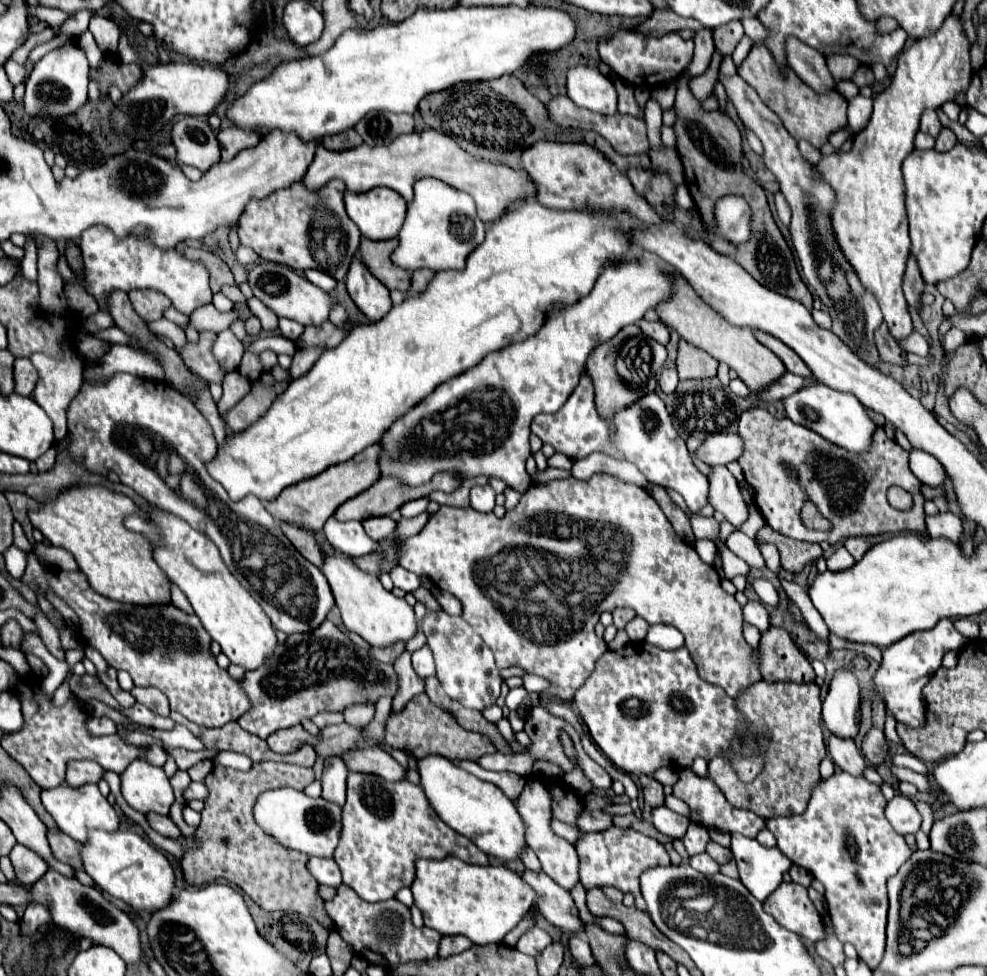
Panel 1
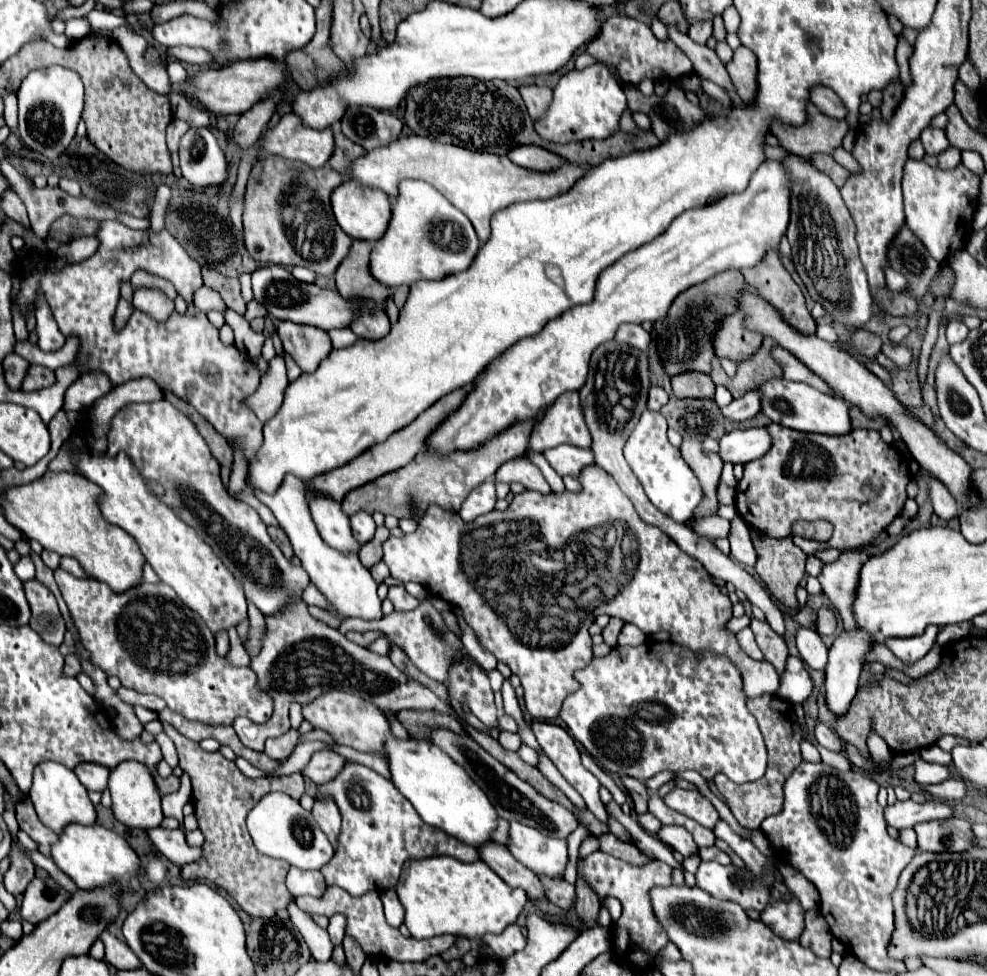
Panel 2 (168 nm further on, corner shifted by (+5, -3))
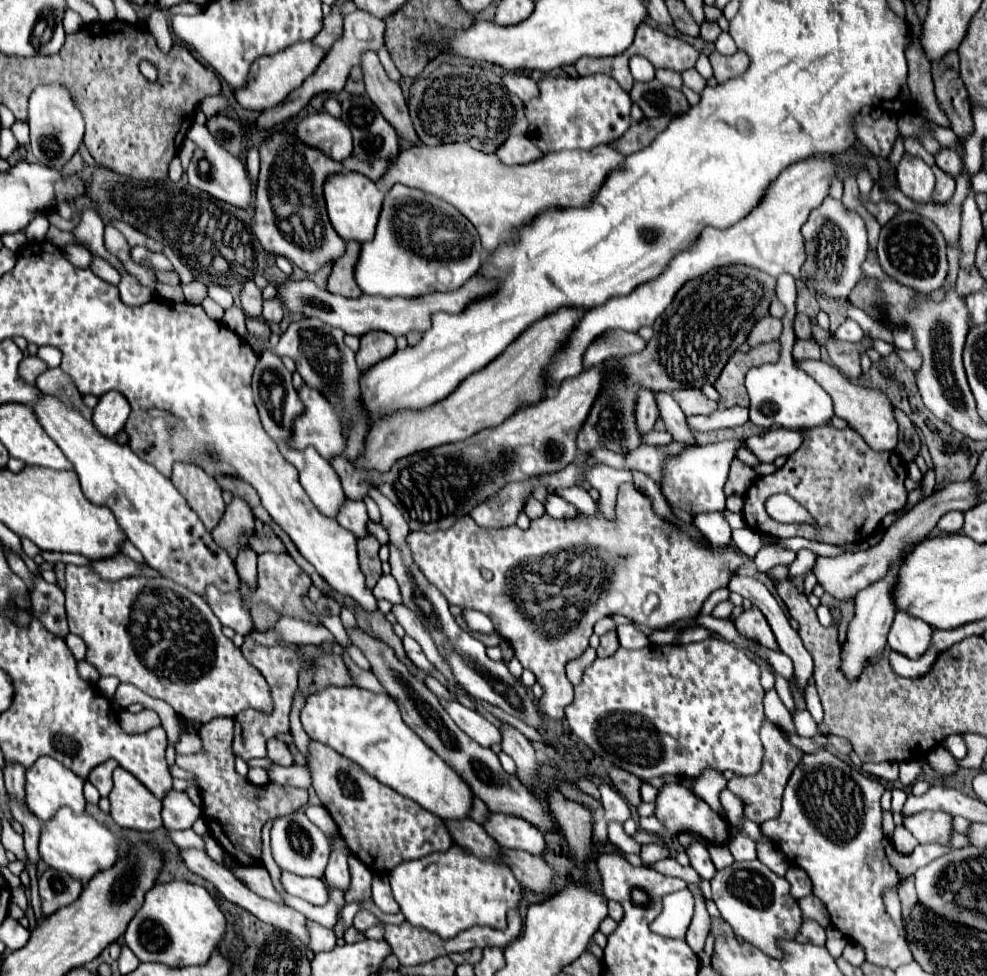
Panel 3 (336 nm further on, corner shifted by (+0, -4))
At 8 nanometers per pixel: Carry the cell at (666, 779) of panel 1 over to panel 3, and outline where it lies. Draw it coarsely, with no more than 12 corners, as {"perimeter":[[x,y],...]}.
{"perimeter":[[727,788],[720,793],[720,802],[729,812],[729,824],[739,828],[743,816],[741,800]]}

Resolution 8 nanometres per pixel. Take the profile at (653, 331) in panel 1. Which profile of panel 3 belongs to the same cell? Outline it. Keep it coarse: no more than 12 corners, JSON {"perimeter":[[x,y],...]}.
{"perimeter":[[609,330],[585,352],[595,366],[613,356],[641,352],[647,342],[637,332]]}

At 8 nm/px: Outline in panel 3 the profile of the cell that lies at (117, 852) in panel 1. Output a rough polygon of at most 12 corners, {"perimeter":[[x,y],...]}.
{"perimeter":[[89,814],[43,822],[39,854],[89,882],[119,860],[117,838]]}

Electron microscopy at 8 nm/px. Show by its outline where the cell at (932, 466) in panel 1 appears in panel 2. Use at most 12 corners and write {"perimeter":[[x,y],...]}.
{"perimeter":[[926,475],[934,513],[944,521],[958,517],[958,505],[948,489]]}

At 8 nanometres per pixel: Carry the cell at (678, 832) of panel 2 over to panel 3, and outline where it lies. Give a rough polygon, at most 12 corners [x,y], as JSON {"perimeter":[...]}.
{"perimeter":[[703,844],[685,848],[691,866],[701,878],[711,880],[717,870]]}

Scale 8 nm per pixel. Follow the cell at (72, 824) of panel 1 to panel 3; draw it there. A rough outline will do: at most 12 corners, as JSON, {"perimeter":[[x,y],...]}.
{"perimeter":[[51,756],[27,770],[27,806],[43,822],[85,814],[85,780]]}

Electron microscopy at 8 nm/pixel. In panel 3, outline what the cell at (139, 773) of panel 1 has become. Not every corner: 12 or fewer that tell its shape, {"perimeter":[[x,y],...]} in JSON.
{"perimeter":[[113,772],[111,818],[121,828],[163,826],[157,800],[131,772]]}

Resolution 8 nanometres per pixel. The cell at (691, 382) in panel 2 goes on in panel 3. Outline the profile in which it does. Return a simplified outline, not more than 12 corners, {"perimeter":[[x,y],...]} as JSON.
{"perimeter":[[673,390],[685,416],[711,414],[717,402],[701,390]]}

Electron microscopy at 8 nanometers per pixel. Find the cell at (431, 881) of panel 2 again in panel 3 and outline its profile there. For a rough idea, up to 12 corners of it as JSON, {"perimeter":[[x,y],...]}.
{"perimeter":[[459,846],[399,864],[407,922],[505,930],[523,886]]}

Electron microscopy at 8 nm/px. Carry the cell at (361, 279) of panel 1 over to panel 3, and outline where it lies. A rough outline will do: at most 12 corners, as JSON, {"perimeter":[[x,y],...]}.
{"perimeter":[[383,332],[361,336],[359,370],[395,352],[395,336]]}

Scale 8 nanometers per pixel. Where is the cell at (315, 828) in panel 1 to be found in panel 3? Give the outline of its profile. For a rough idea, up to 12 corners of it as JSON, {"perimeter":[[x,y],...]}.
{"perimeter":[[305,812],[277,816],[271,852],[281,870],[323,878],[329,838]]}

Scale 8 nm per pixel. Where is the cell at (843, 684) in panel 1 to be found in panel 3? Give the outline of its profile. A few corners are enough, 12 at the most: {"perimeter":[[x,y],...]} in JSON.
{"perimeter":[[899,564],[855,596],[841,646],[843,676],[855,682],[887,646]]}

